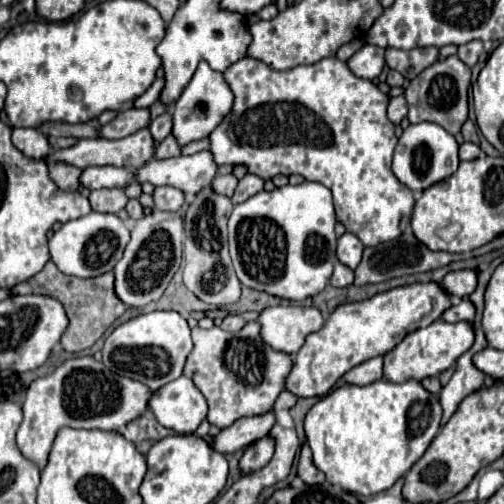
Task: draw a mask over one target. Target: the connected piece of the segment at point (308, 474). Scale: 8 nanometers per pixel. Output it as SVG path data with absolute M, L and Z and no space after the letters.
M303 444L303 448L301 448L301 456L299 456L299 464L297 464L297 474L299 474L299 478L305 484L323 484L325 482L323 472L319 472L315 468L315 464L313 464L311 450L307 448L307 444Z

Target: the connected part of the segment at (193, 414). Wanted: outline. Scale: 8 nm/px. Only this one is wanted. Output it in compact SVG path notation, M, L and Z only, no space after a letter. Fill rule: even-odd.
M179 376L171 384L159 388L149 408L159 424L177 434L193 434L207 418L207 402L187 376Z

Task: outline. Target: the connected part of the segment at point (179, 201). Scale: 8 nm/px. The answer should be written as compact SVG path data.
M157 186L153 192L153 200L155 200L155 208L173 212L183 206L183 192L179 192L179 188L171 188L171 186Z

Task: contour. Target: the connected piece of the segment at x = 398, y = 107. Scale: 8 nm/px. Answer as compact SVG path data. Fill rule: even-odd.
M397 96L397 98L389 100L387 116L389 116L389 120L393 124L399 124L407 116L407 100L405 100L405 96Z

